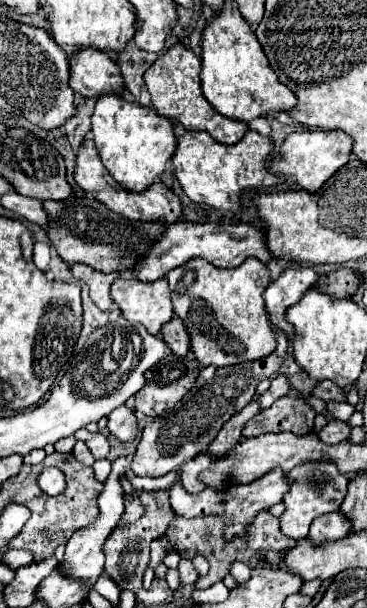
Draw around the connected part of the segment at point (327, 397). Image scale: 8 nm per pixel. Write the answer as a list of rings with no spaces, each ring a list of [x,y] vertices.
[[[320,381],[312,393],[322,401],[346,401],[346,391],[332,385],[332,381]]]

